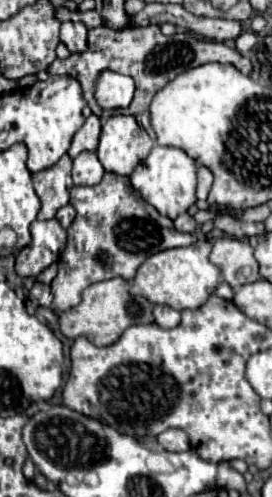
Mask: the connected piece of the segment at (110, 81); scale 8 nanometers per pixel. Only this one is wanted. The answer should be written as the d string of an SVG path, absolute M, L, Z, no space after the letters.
M102 71L96 77L94 99L102 109L120 109L128 107L134 95L134 81L126 75L114 71Z

